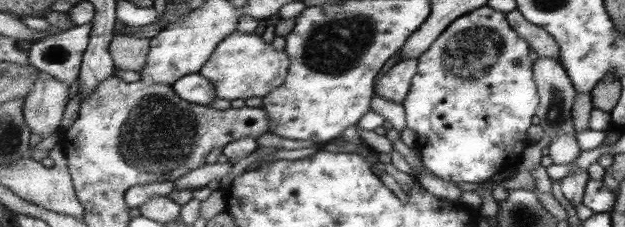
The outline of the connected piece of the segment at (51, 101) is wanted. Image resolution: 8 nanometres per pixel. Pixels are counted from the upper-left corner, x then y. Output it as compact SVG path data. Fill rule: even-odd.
M43 75L24 97L24 120L31 134L42 139L61 131L61 121L68 105L69 87L55 77Z

